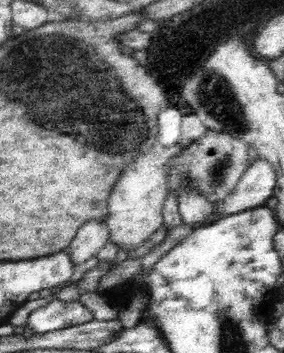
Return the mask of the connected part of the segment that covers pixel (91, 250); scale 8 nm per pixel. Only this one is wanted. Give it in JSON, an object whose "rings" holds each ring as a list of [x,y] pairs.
{"rings":[[[105,221],[85,223],[85,227],[77,231],[77,237],[71,241],[71,247],[69,247],[69,255],[73,257],[73,266],[81,265],[95,257],[108,240],[109,228]]]}

